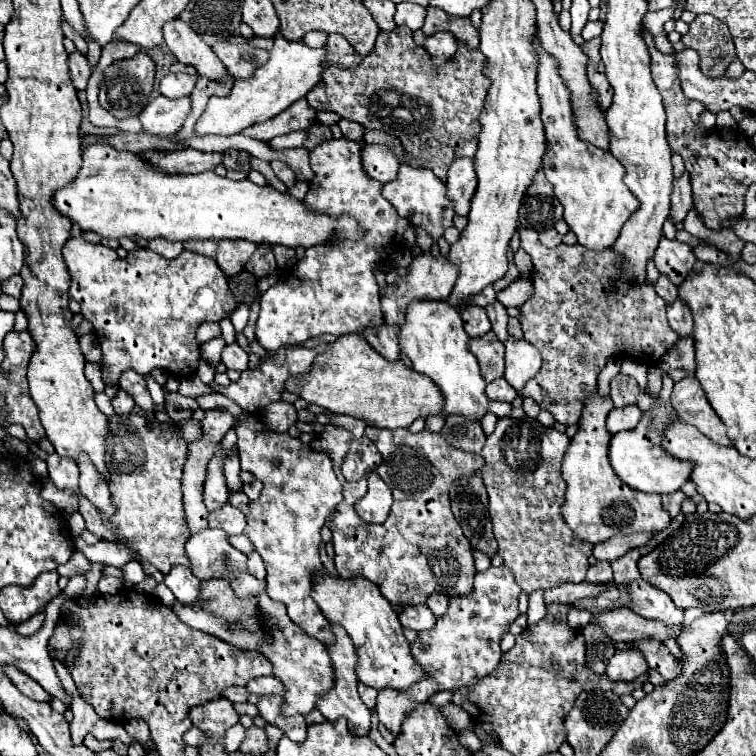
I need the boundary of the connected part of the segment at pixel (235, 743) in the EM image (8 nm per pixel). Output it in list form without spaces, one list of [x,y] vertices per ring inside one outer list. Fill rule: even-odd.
[[[235,724],[229,730],[225,730],[221,742],[223,742],[227,752],[235,752],[235,750],[239,750],[239,744],[241,744],[243,736],[245,736],[245,728],[241,724]]]

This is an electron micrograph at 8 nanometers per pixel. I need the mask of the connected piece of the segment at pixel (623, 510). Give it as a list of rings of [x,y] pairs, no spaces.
[[[599,394],[591,396],[585,402],[585,412],[581,414],[579,420],[579,432],[571,438],[561,468],[563,480],[567,482],[561,516],[579,540],[587,540],[591,544],[605,542],[615,534],[637,534],[637,532],[657,534],[671,522],[669,512],[663,510],[661,506],[659,494],[643,494],[629,488],[627,484],[621,484],[613,468],[609,468],[607,446],[611,434],[605,428],[605,418],[611,408],[613,402],[609,398],[607,400],[599,398]]]

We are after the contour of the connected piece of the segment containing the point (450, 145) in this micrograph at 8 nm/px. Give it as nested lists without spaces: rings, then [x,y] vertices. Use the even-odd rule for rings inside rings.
[[[395,28],[393,32],[381,30],[375,44],[377,48],[367,54],[355,70],[343,70],[337,66],[325,68],[325,72],[321,74],[321,84],[313,88],[313,92],[309,92],[307,96],[309,106],[315,110],[331,110],[337,112],[341,118],[359,122],[361,126],[395,134],[401,140],[409,166],[429,168],[441,182],[445,182],[447,170],[457,156],[475,156],[481,132],[479,116],[485,108],[487,92],[491,86],[491,80],[483,74],[487,58],[481,50],[471,50],[465,42],[461,42],[459,54],[449,58],[445,64],[437,66],[433,58],[413,42],[411,32],[407,28]]]

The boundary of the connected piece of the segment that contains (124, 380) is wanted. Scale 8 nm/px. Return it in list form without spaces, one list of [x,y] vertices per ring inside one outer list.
[[[125,370],[121,374],[121,380],[119,380],[119,388],[125,390],[129,396],[133,396],[135,404],[143,410],[143,412],[149,412],[153,414],[155,412],[155,402],[151,400],[151,394],[147,390],[147,382],[141,374],[133,372],[133,370]]]

